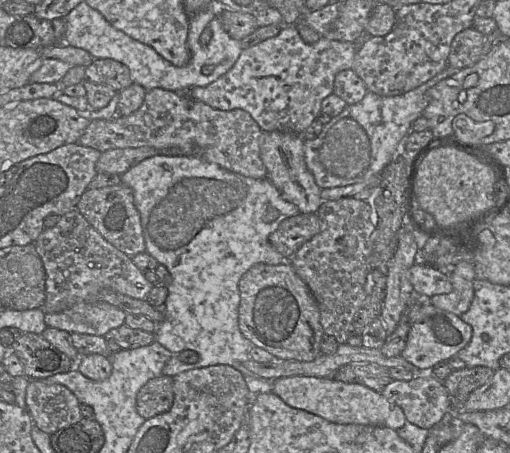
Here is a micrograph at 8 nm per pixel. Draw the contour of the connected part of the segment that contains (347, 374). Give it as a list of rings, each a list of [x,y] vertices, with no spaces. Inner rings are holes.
[[[374,363],[347,364],[340,367],[333,378],[346,383],[358,383],[382,392],[392,381],[389,369]]]

